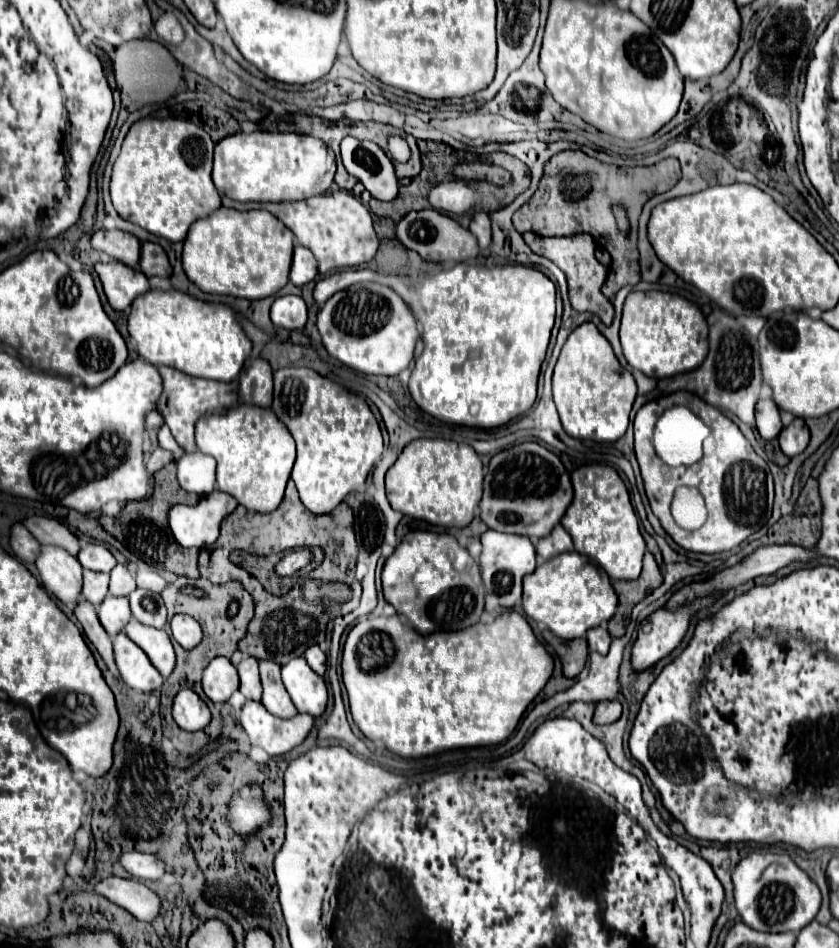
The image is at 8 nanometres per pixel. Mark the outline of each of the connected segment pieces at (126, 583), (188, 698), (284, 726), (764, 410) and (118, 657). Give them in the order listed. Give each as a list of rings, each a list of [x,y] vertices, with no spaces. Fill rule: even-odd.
[[[117,565],[113,571],[111,571],[111,583],[109,583],[109,593],[113,597],[127,597],[129,593],[133,593],[135,589],[135,579],[133,575],[127,571],[125,565]]]
[[[183,689],[173,703],[173,719],[185,731],[201,731],[209,725],[211,711],[195,691]]]
[[[247,701],[239,717],[251,745],[263,747],[269,755],[285,755],[301,745],[313,729],[311,715],[297,715],[293,719],[279,719],[271,715],[259,701]]]
[[[759,399],[755,405],[755,419],[757,419],[757,431],[763,439],[775,439],[783,425],[779,417],[779,407],[773,399]]]
[[[125,633],[113,637],[113,649],[115,663],[125,685],[137,691],[155,691],[163,685],[163,677],[157,673],[145,653],[141,653],[141,649],[137,649],[137,645],[125,637]]]

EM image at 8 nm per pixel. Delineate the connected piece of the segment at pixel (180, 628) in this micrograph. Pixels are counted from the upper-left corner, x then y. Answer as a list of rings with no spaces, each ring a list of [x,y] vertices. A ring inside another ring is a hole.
[[[175,615],[171,619],[171,631],[173,631],[173,639],[185,651],[195,649],[201,643],[201,637],[203,637],[201,625],[193,617],[189,617],[189,615]]]

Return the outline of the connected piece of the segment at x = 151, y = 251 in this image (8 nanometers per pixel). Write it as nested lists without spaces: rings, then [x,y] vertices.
[[[143,243],[139,267],[147,277],[171,277],[173,273],[167,253],[157,243]]]

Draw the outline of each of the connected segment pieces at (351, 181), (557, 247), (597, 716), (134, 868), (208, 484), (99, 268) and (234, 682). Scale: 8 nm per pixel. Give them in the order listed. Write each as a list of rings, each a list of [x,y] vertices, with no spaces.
[[[337,165],[335,183],[337,183],[341,189],[347,189],[347,191],[351,191],[351,189],[353,189],[353,185],[357,183],[357,179],[355,179],[353,175],[349,175],[349,173],[345,171],[345,167],[343,167],[343,165]]]
[[[527,231],[527,233],[523,233],[523,239],[531,247],[533,253],[551,259],[565,273],[567,283],[569,283],[569,299],[571,299],[571,305],[573,305],[575,311],[591,311],[591,313],[599,315],[605,325],[611,325],[613,305],[601,293],[601,285],[605,283],[605,277],[607,277],[607,267],[603,267],[595,259],[591,235],[577,233],[577,235],[569,235],[569,237],[541,237],[537,233]]]
[[[601,701],[595,705],[595,713],[593,713],[595,725],[615,723],[619,717],[621,717],[621,703],[619,701]]]
[[[125,853],[121,855],[121,865],[135,877],[135,879],[151,879],[157,881],[167,873],[165,861],[161,861],[157,855],[147,853]]]
[[[185,453],[177,461],[177,479],[185,491],[197,493],[199,497],[209,495],[215,489],[215,461],[213,461],[213,457],[203,455],[203,453]]]
[[[121,261],[95,263],[95,271],[103,283],[105,297],[115,311],[125,311],[137,295],[149,291],[147,277]]]
[[[227,657],[213,659],[203,673],[203,691],[213,703],[225,703],[239,689],[237,669]]]

